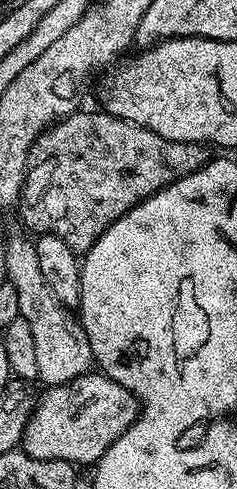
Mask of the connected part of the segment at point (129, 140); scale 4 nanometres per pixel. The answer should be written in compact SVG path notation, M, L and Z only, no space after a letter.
M106 110L83 111L72 112L39 137L38 147L51 151L51 176L47 172L37 173L35 180L33 176L26 181L21 193L21 205L29 215L35 216L40 229L57 234L57 238L65 238L76 254L86 254L109 225L117 222L117 218L130 208L137 207L142 200L149 199L154 192L160 192L182 176L205 167L209 159L204 145L166 140L161 134L153 134L153 130L131 124L119 116L110 116Z

